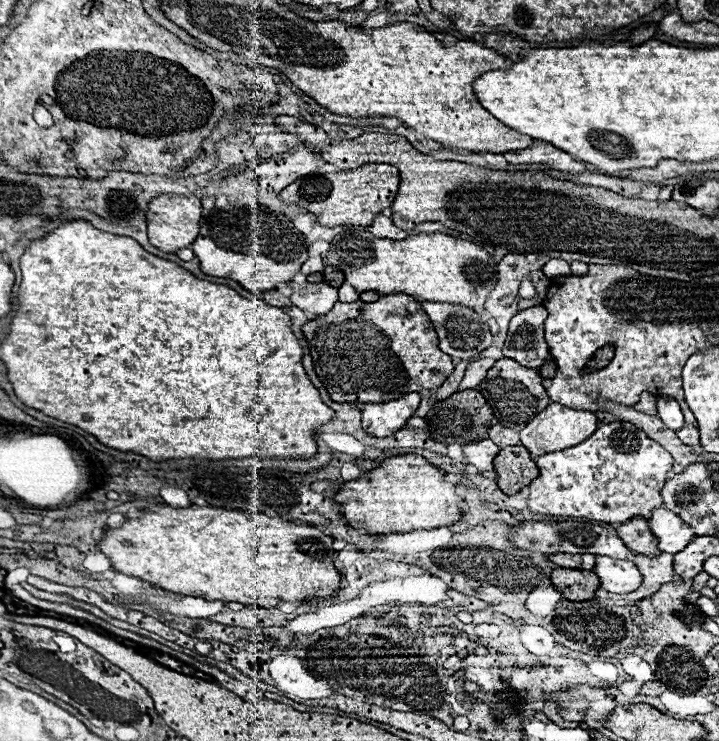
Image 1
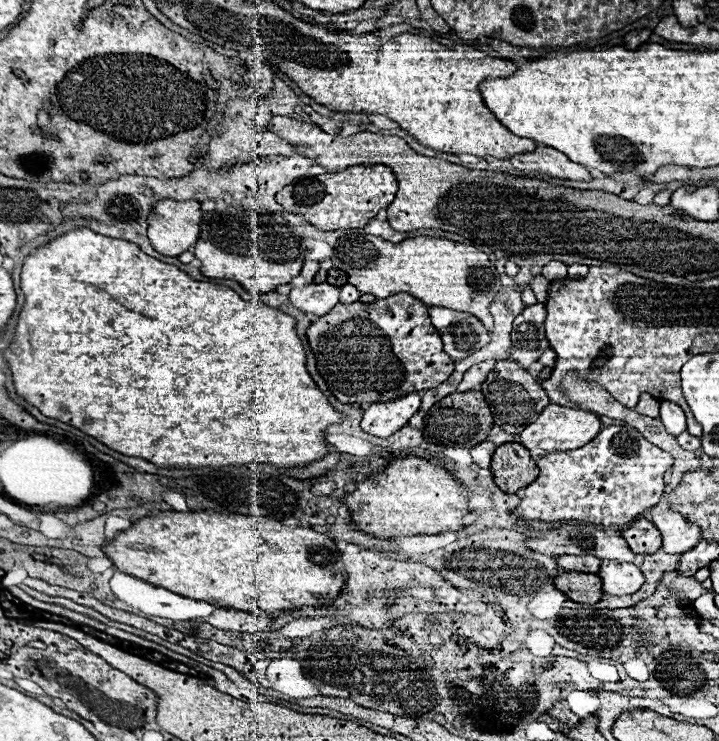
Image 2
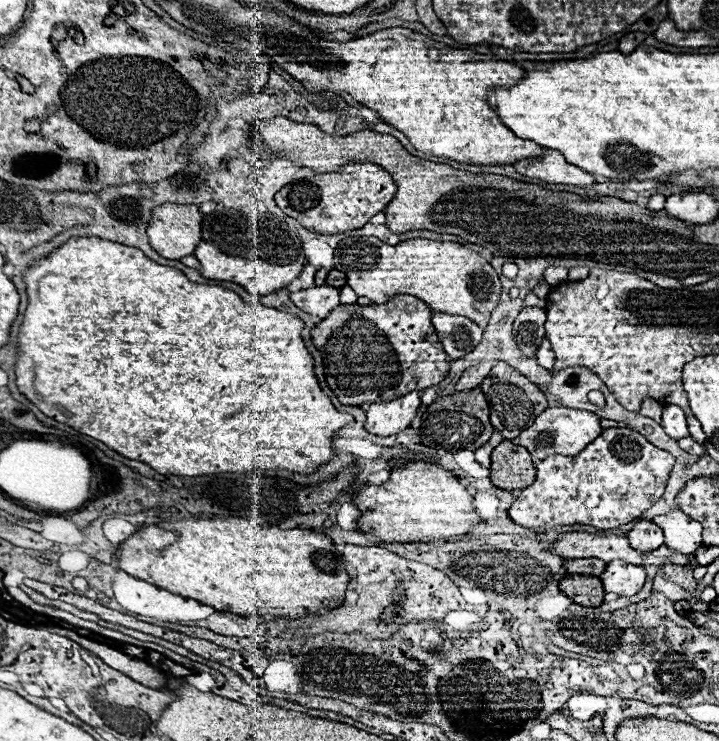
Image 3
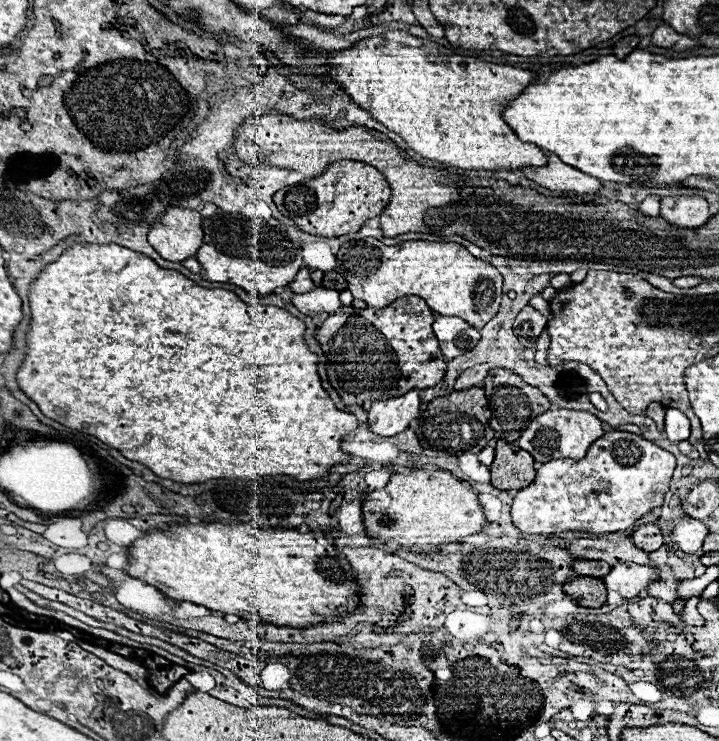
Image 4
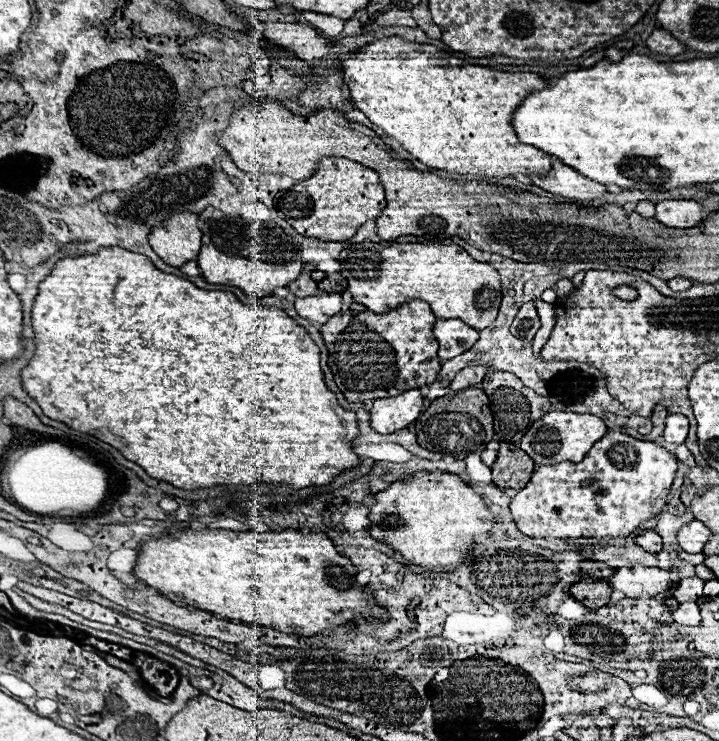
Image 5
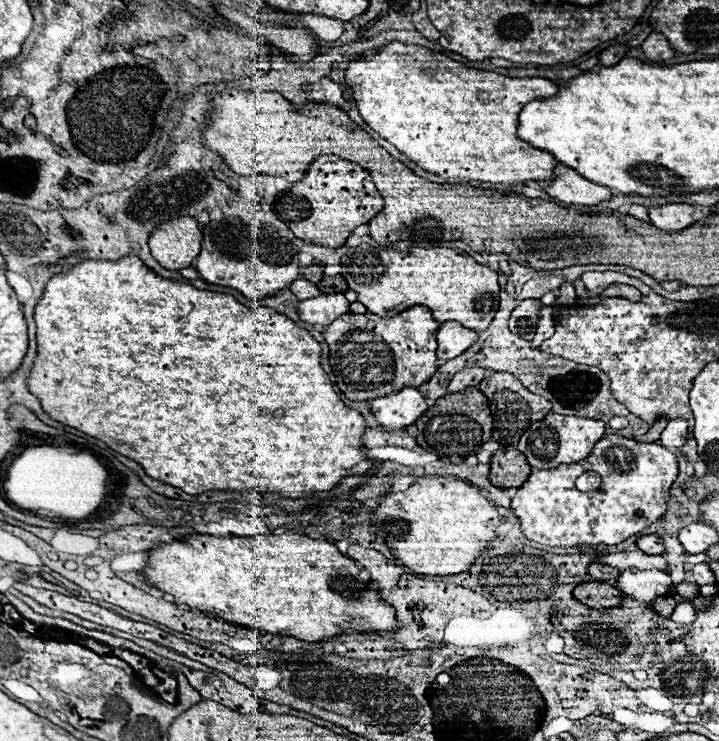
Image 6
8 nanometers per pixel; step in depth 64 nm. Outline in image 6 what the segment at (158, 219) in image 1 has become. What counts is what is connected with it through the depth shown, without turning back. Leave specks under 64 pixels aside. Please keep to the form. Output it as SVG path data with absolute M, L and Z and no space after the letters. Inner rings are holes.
M184 216L158 226L150 234L152 256L168 270L182 270L194 264L200 254L202 232L196 218Z

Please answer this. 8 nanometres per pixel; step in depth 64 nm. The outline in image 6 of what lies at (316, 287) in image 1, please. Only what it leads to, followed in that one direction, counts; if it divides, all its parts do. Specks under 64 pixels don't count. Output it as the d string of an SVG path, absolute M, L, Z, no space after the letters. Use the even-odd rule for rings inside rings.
M322 294L312 300L302 300L298 304L298 314L304 322L316 326L318 330L324 330L342 314L350 312L350 302L344 298L344 294Z

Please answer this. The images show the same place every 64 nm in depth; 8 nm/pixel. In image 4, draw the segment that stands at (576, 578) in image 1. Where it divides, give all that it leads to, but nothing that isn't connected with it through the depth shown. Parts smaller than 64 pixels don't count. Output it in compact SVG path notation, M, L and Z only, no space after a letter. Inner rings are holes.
M578 576L564 584L564 592L586 608L600 608L606 604L606 586L600 578Z

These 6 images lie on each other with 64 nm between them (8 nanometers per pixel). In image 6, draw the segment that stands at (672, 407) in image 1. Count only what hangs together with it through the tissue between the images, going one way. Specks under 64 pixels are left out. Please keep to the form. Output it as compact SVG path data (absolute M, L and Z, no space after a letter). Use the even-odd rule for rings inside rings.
M676 418L672 422L668 422L666 430L662 432L662 446L666 448L682 448L686 444L686 434L688 434L688 424L682 418Z

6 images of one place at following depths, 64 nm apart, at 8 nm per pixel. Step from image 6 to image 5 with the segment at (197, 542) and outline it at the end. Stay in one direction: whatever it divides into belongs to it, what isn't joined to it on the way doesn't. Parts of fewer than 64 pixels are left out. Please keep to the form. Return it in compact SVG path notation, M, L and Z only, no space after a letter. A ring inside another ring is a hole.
M191 528L178 530L169 534L168 538L158 538L158 540L148 540L146 544L140 546L140 558L138 564L134 568L134 576L144 580L148 586L156 588L162 596L166 596L168 600L176 602L176 604L184 604L184 606L194 606L200 610L208 610L214 614L222 614L228 620L240 620L244 624L258 624L258 626L266 626L278 632L286 632L286 634L296 634L296 636L316 636L324 630L334 630L338 626L344 624L358 624L358 620L364 618L372 618L372 620L388 620L390 614L386 608L378 606L374 602L374 596L370 592L366 592L366 588L360 588L356 584L356 566L342 556L336 546L324 536L324 534L300 534L296 530L284 530L284 532L232 532L232 530L202 530L196 532Z

